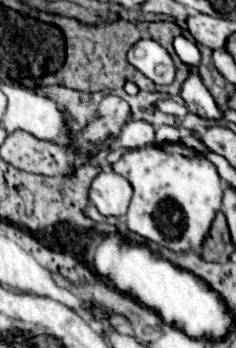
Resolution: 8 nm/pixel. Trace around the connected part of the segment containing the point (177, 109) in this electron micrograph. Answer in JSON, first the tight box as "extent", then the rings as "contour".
{"extent":[156,100,188,118],"contour":[[[162,100],[162,102],[158,102],[156,108],[162,110],[164,114],[172,114],[172,116],[178,116],[178,118],[186,116],[186,112],[188,112],[186,106],[180,104],[180,102],[176,102],[176,100]]]}

